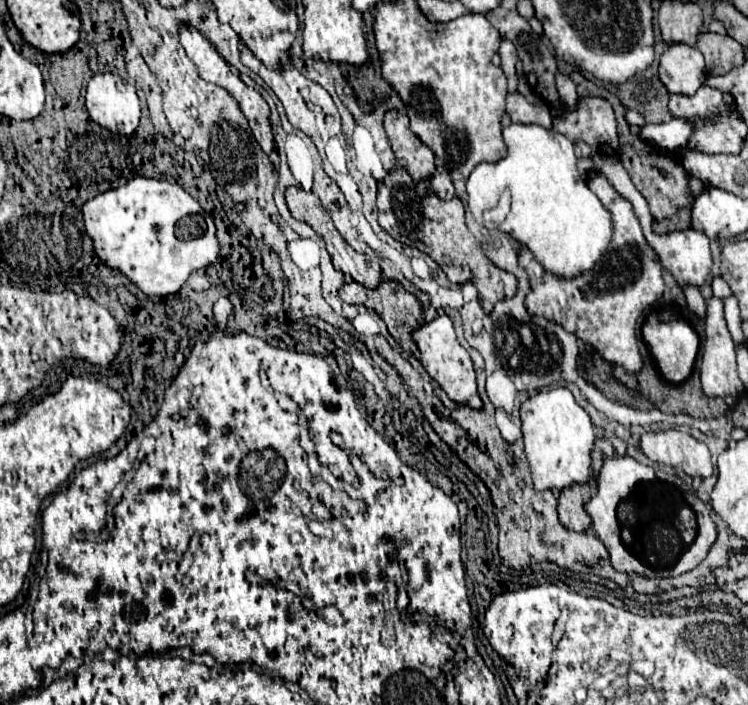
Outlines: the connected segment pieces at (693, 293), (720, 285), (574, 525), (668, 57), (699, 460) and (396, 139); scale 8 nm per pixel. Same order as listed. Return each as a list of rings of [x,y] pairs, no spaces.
[[[689,286],[689,288],[685,288],[685,298],[687,298],[687,308],[689,308],[689,312],[693,312],[697,318],[701,318],[701,320],[705,320],[705,300],[703,300],[703,296],[699,294],[699,290],[697,288],[693,288],[693,286]]]
[[[715,278],[713,280],[713,296],[719,298],[719,300],[725,300],[725,298],[731,296],[731,288],[723,278]]]
[[[575,484],[561,492],[557,510],[559,510],[559,520],[565,528],[573,532],[585,532],[587,528],[591,528],[591,518],[583,508],[589,498],[591,498],[589,484],[579,484],[579,486]]]
[[[673,44],[661,56],[659,78],[673,94],[695,94],[707,80],[703,54],[687,44]]]
[[[645,432],[639,448],[649,460],[681,468],[687,476],[707,478],[713,474],[709,448],[685,432]]]
[[[389,110],[385,114],[385,132],[389,136],[391,148],[397,162],[411,174],[415,182],[427,180],[435,172],[433,152],[411,132],[407,114]]]

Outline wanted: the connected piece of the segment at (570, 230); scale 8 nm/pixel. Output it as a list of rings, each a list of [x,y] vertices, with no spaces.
[[[511,124],[503,128],[503,138],[509,146],[509,156],[493,164],[479,164],[467,178],[467,204],[475,220],[489,230],[511,234],[519,244],[533,252],[547,272],[555,272],[555,276],[575,278],[591,270],[611,242],[613,224],[611,212],[603,208],[601,200],[589,190],[587,182],[577,172],[573,142],[539,124]]]

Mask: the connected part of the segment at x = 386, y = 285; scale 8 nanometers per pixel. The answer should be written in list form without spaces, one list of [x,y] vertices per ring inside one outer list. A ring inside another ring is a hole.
[[[381,282],[375,290],[357,286],[353,298],[355,300],[351,304],[365,304],[367,308],[375,310],[385,320],[395,340],[401,340],[403,334],[419,328],[425,322],[419,300],[399,282]]]

